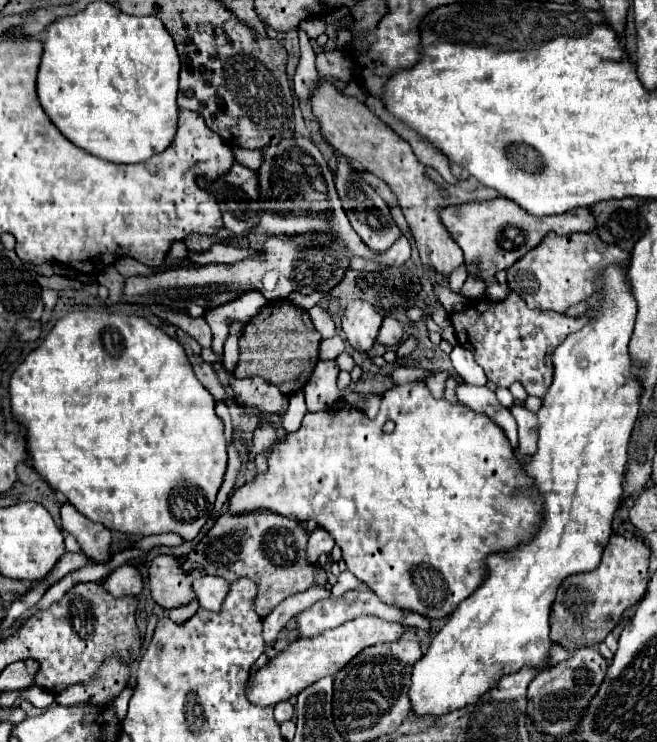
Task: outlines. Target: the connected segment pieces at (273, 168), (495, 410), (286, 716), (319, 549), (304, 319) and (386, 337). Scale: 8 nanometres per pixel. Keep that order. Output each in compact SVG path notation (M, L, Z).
M310 138L284 140L278 146L264 148L264 154L266 154L264 164L258 170L260 194L268 196L270 202L276 202L276 210L266 210L260 214L260 220L256 226L260 228L260 232L270 236L294 236L294 234L304 234L310 230L320 230L336 238L342 236L342 240L348 246L348 252L352 252L354 256L374 258L388 266L402 266L410 258L410 242L404 236L384 254L376 254L368 250L364 242L360 242L360 236L352 230L344 214L342 202L336 194L334 172L328 168L326 160L322 158L320 150Z
M458 384L458 388L456 388L456 398L458 398L458 402L470 406L474 412L486 414L490 420L494 420L494 422L504 430L504 434L508 436L510 444L512 444L514 448L518 446L516 420L512 418L510 410L504 408L504 406L498 402L496 394L494 394L490 388L486 388L486 386L478 388L478 386L470 386L470 384Z
M280 702L280 704L276 704L276 706L274 706L274 718L276 718L276 722L278 722L278 724L282 724L282 722L290 720L290 718L292 718L292 714L294 714L294 708L292 708L292 704L290 704L290 702Z
M318 526L312 534L310 534L310 540L308 540L308 560L312 564L318 562L318 558L322 554L330 554L330 550L334 548L334 538L322 528Z
M274 300L244 326L244 334L240 336L240 362L234 376L260 376L270 384L276 384L284 396L290 396L300 392L308 382L318 362L318 348L320 334L314 328L308 312L288 300Z
M386 318L382 322L382 328L380 328L380 334L378 334L378 344L384 344L384 346L398 346L402 342L402 336L404 336L404 330L402 330L402 324L394 318Z

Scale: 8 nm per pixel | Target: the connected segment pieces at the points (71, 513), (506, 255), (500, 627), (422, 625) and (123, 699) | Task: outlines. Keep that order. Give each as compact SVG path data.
M72 504L62 506L62 528L76 536L82 552L96 564L106 564L112 558L112 534L106 526L88 520Z
M496 198L488 202L472 202L460 206L448 206L442 210L442 222L450 230L452 238L464 252L464 260L468 264L470 274L478 274L484 282L490 282L496 272L510 268L516 260L520 260L528 250L536 248L548 232L556 234L572 234L572 232L592 232L596 220L592 218L590 208L574 208L564 214L552 216L534 216L524 208L516 206L508 198Z
M608 266L606 270L600 272L600 290L598 294L604 298L602 306L594 312L592 320L578 332L570 334L556 350L554 350L554 382L548 390L548 394L544 396L544 404L538 412L538 422L540 422L540 430L538 430L538 450L536 454L524 462L524 470L528 476L534 478L534 488L540 490L542 498L544 498L544 524L540 528L540 532L536 534L536 538L532 542L528 542L526 546L522 544L520 548L516 548L514 552L510 552L508 556L502 554L494 554L488 558L488 576L484 580L484 584L466 600L462 600L458 604L458 608L452 612L452 616L448 618L448 622L442 626L442 630L432 638L428 652L416 662L416 666L412 668L412 684L410 684L410 702L412 702L412 712L416 716L444 716L452 710L460 710L468 704L474 704L484 692L488 692L492 688L492 684L496 684L496 678L504 676L504 674L514 674L520 672L524 666L536 666L536 664L544 664L552 646L552 640L548 636L550 632L550 624L548 624L548 616L550 616L550 606L552 600L556 596L556 590L560 586L560 582L570 576L570 574L578 574L578 572L590 572L600 564L600 554L604 550L604 546L608 544L608 538L612 534L612 516L618 510L620 504L620 496L622 496L622 480L624 480L624 468L626 468L626 460L628 460L628 440L638 416L638 400L640 400L640 384L638 380L632 376L632 360L628 354L628 342L632 336L632 328L634 328L634 318L636 318L636 300L630 292L630 286L626 282L626 272L620 266Z
M414 612L406 614L406 616L400 620L400 624L406 626L406 628L414 628L414 630L430 630L430 622L428 622L424 616L414 614Z
M126 686L126 688L118 694L118 698L116 698L116 702L114 702L114 706L116 706L116 714L118 714L118 718L120 718L120 720L126 716L130 696L132 696L132 686Z

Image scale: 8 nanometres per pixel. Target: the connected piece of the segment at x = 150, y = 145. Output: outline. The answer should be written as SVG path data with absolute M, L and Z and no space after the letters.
M92 2L84 12L48 26L38 72L38 100L56 128L78 148L108 162L136 164L164 152L176 136L178 74L176 44L158 18L128 16L108 2Z

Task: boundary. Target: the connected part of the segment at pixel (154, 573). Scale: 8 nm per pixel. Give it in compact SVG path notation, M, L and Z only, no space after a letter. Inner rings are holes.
M156 556L148 570L152 598L166 610L184 606L196 600L196 594L192 590L196 576L198 572L184 572L176 556Z

